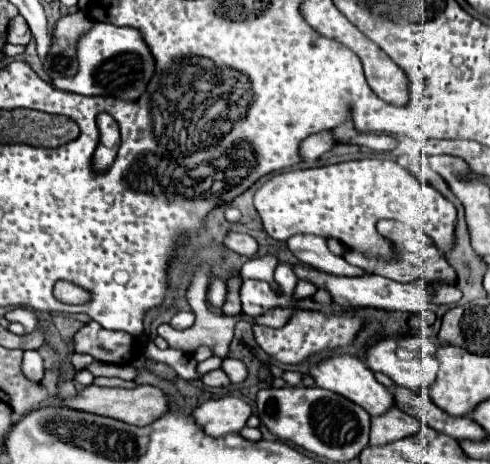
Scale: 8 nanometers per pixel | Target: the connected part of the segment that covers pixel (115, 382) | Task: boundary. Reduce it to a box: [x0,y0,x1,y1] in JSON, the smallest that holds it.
[94,378,136,388]

